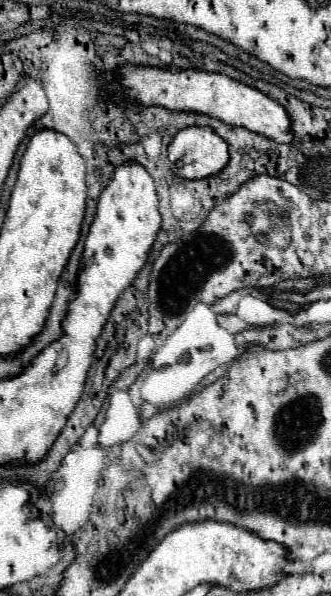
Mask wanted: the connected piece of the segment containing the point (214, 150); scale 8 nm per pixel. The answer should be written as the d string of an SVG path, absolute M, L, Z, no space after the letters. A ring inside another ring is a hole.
M184 128L168 146L172 172L186 180L208 178L220 172L228 158L228 144L212 128Z

